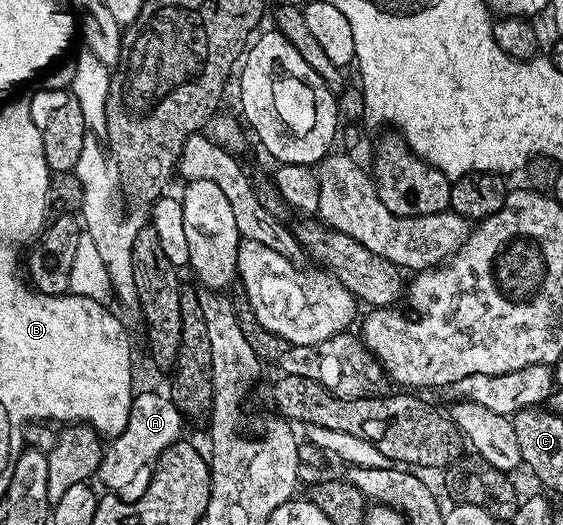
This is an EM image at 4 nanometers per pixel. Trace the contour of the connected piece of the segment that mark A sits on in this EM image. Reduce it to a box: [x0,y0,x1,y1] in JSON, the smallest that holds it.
[96,391,183,500]

